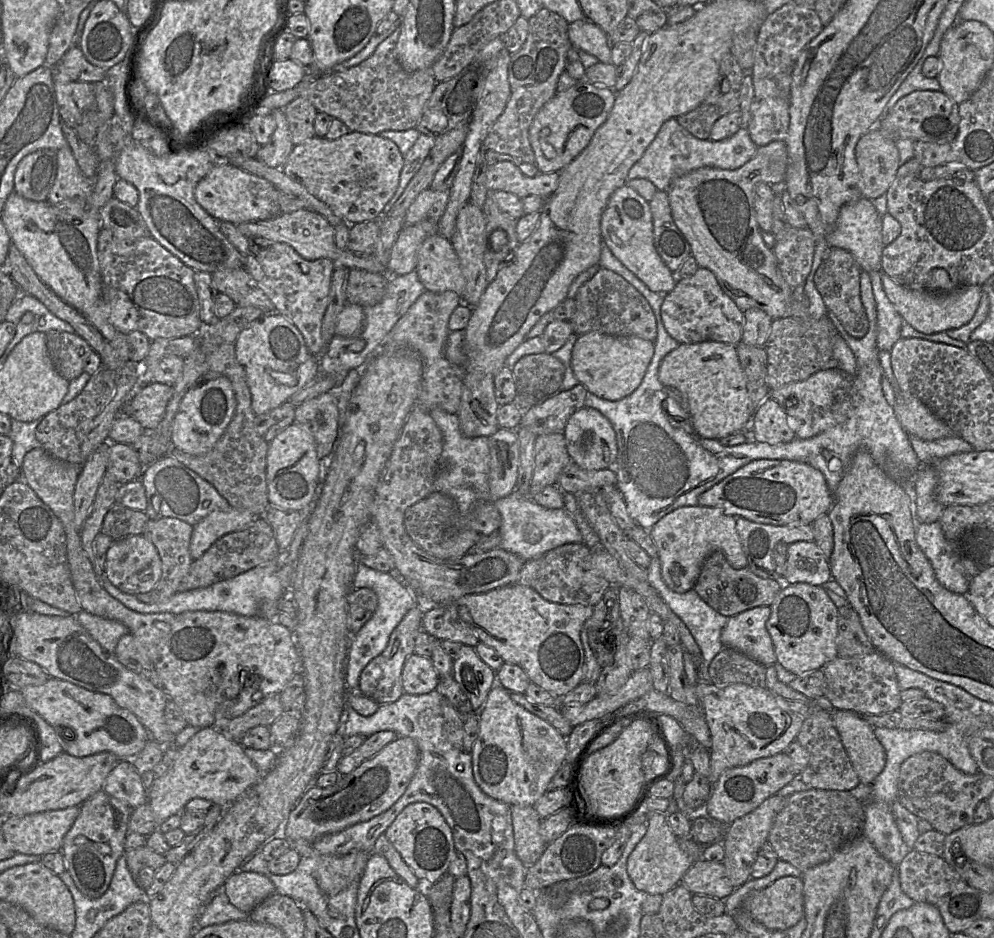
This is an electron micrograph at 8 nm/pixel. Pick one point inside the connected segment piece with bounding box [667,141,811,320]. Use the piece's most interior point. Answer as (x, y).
(713, 208)

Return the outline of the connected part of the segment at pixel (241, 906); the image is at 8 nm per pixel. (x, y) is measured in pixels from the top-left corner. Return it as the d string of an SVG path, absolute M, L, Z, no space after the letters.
M234 872L226 880L224 892L233 906L245 913L250 913L275 892L275 886L261 873Z

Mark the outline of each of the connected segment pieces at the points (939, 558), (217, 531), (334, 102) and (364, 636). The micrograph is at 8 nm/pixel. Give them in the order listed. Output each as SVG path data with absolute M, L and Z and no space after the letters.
M940 521L916 523L915 532L917 544L931 562L940 584L968 596L970 579L960 572L956 550L945 537Z
M235 508L210 513L193 526L191 557L194 560L200 558L219 538L248 528L258 517L247 510Z
M400 17L400 26L388 38L386 38L383 42L381 42L378 45L378 47L370 57L368 57L366 60L359 63L358 65L346 69L345 71L340 71L336 73L319 73L317 77L311 80L311 84L308 86L308 88L301 92L301 97L304 97L307 100L309 100L313 104L313 106L315 106L318 112L324 112L332 116L333 118L341 120L349 128L350 131L362 132L365 134L379 134L382 131L390 131L390 130L406 131L411 128L415 128L422 116L425 104L430 99L433 93L437 81L435 79L432 67L427 67L424 69L409 72L406 71L400 65L400 63L395 57L395 46L397 44L400 33L401 33L401 17Z
M357 562L356 572L352 582L352 588L370 588L378 599L376 609L371 618L362 626L362 628L351 636L347 659L346 686L348 691L358 691L359 679L362 670L376 656L381 654L386 648L389 637L396 626L402 621L407 612L417 603L424 604L419 600L418 593L412 593L395 573L380 572L371 569L364 564Z

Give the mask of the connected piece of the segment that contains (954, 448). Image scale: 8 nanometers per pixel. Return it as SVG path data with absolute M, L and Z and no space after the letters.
M957 435L937 440L923 440L910 436L911 444L921 464L933 464L937 460L957 453L976 450L970 443Z

